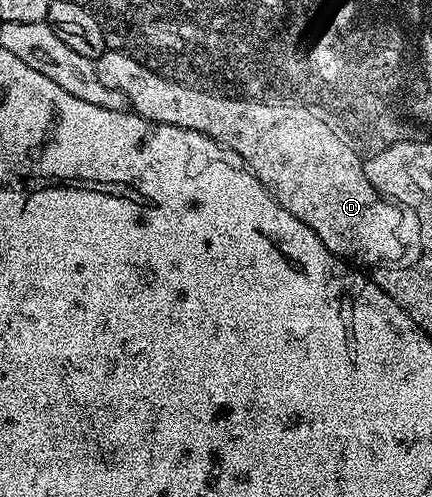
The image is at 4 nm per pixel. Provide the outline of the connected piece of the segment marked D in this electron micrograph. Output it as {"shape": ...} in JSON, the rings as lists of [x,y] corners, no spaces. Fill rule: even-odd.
{"shape":[[[102,54],[94,62],[94,67],[96,76],[100,76],[100,84],[116,88],[116,92],[124,92],[124,96],[128,96],[133,113],[147,118],[149,122],[200,132],[232,153],[239,154],[247,170],[254,173],[268,193],[284,209],[292,212],[296,220],[308,224],[324,248],[331,250],[336,257],[355,267],[367,268],[401,256],[403,207],[382,197],[376,188],[372,188],[354,149],[342,142],[334,128],[324,120],[317,116],[310,118],[306,110],[286,110],[286,106],[254,106],[252,99],[249,102],[222,102],[222,98],[210,98],[210,94],[194,94],[194,90],[182,90],[182,86],[170,86],[170,82],[162,82],[162,78],[154,78],[154,74],[146,74],[142,66],[134,66],[134,62],[130,62],[130,58],[122,58],[122,54]]]}

